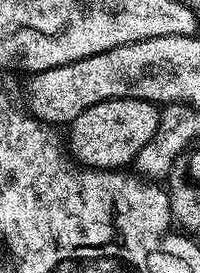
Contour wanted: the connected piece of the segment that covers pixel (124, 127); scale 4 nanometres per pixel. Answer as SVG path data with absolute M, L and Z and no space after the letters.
M109 99L101 101L95 105L89 105L84 108L83 111L79 112L79 115L69 123L69 129L71 132L68 133L67 139L71 142L71 151L75 154L75 159L79 163L84 163L82 166L87 169L123 169L128 166L137 157L137 153L146 145L159 127L161 122L161 116L159 116L160 108L156 104L148 103L146 99Z

